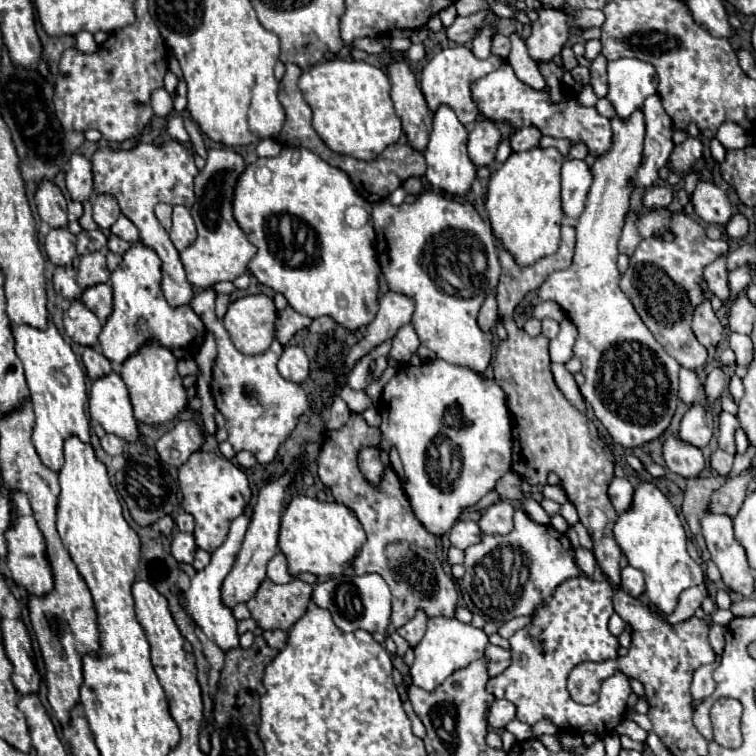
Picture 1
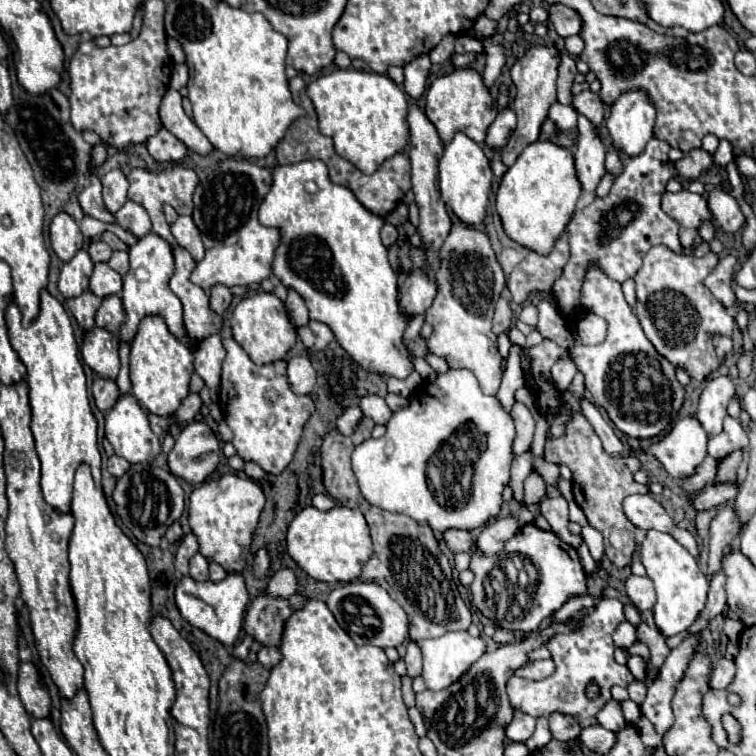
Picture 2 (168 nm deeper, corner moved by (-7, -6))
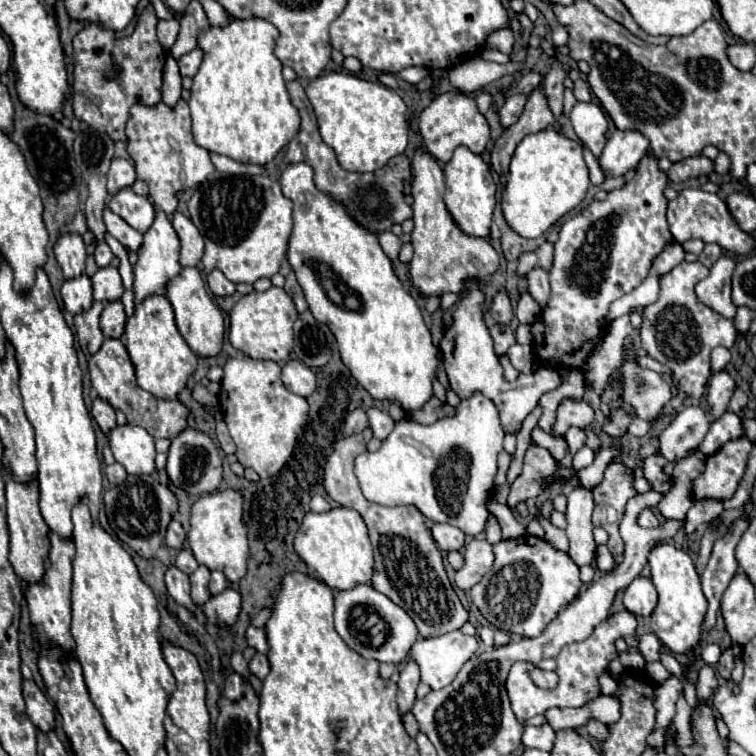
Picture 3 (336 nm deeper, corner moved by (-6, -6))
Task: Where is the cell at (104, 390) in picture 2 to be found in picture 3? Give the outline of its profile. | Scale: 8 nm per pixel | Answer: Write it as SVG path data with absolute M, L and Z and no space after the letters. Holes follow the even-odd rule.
M95 399L95 401L93 401L91 415L93 415L93 419L95 419L97 425L99 425L99 429L101 429L105 435L115 427L115 411L113 411L113 407L111 407L107 401L103 401L103 399Z

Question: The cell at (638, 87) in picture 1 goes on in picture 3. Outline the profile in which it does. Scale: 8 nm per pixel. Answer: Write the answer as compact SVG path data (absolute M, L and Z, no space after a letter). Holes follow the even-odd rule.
M613 131L607 139L607 145L599 157L601 171L605 177L621 177L627 171L635 169L641 161L641 157L647 153L649 141L641 137L641 133L625 133L625 131Z

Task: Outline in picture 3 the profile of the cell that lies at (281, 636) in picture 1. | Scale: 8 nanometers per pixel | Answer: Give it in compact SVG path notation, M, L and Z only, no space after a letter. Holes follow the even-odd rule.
M255 653L253 659L249 661L249 671L257 677L257 679L265 679L267 673L269 673L269 661L267 661L267 655L261 655L261 653Z

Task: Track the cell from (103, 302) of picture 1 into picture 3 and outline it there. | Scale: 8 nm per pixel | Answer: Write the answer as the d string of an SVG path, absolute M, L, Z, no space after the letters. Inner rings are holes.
M121 301L107 303L103 313L101 313L101 331L103 331L103 335L113 337L113 339L123 337L125 323L127 323L127 315L125 315L123 303Z

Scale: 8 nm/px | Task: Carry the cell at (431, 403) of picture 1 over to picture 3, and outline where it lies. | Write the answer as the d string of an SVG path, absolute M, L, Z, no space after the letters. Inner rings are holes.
M475 393L475 397L461 401L455 417L439 419L433 425L419 425L415 421L399 421L391 435L383 441L377 453L361 453L355 461L355 475L359 479L363 495L379 505L415 505L427 519L435 523L451 523L459 527L465 535L479 535L485 529L485 521L489 511L485 507L489 499L489 491L493 489L493 479L497 475L497 455L503 451L503 429L499 421L497 407L493 401ZM469 491L477 491L479 495L471 495Z

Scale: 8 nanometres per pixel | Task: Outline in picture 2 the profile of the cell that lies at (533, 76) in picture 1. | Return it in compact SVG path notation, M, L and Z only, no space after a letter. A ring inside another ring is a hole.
M552 103L550 107L550 119L556 121L558 129L560 131L568 131L568 129L574 129L576 127L576 121L578 121L578 111L574 107L564 107L562 103Z

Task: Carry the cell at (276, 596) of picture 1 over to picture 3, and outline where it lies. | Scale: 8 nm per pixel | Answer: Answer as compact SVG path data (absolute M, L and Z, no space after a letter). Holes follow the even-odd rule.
M249 627L247 629L247 645L253 647L253 649L257 649L259 653L267 653L269 651L265 631L263 629L257 629L257 627Z

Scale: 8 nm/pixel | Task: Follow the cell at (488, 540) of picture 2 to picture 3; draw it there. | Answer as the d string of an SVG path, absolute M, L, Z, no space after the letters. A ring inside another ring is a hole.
M473 539L465 547L465 565L455 573L455 585L463 591L469 591L489 573L493 565L493 547L485 539Z

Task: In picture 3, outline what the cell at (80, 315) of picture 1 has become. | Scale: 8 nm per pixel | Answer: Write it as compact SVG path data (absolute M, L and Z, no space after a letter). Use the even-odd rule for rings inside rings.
M105 339L101 349L89 359L89 373L91 383L97 395L107 401L113 409L119 409L125 413L129 425L139 425L147 429L155 439L175 439L177 433L181 433L187 427L189 409L179 399L159 399L147 391L143 391L137 385L135 367L131 363L131 357L125 349L125 345L119 339Z

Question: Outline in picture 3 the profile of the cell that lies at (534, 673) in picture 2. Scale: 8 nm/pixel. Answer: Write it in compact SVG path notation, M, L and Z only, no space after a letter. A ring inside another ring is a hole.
M533 669L531 671L531 677L533 677L533 683L539 685L539 687L543 687L543 689L555 689L557 687L557 681L559 681L557 673L543 671L543 669Z

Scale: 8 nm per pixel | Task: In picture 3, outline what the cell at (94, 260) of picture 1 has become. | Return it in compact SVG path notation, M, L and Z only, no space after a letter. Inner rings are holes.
M107 265L107 267L99 269L91 277L91 281L93 281L93 297L97 301L103 301L103 303L121 299L123 291L125 291L121 275L119 275L117 267L113 267L113 265Z

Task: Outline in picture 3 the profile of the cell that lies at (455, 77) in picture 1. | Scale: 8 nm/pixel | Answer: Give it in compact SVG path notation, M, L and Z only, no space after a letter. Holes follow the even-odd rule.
M441 93L419 117L419 135L427 153L439 163L447 163L453 157L457 147L467 147L471 153L481 155L489 141L489 125L485 117L477 111L477 105L471 97L463 93Z

